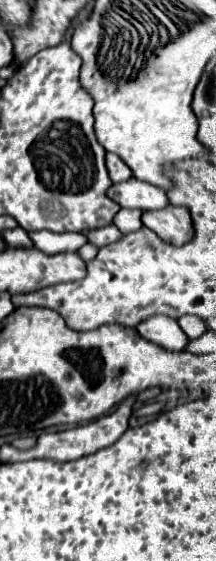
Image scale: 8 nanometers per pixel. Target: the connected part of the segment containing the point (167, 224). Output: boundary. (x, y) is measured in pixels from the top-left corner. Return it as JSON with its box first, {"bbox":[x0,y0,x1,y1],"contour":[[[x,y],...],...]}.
{"bbox":[142,204,192,246],"contour":[[[168,204],[164,210],[144,212],[142,222],[146,228],[156,232],[164,242],[174,246],[184,246],[192,240],[192,218],[186,208]]]}

